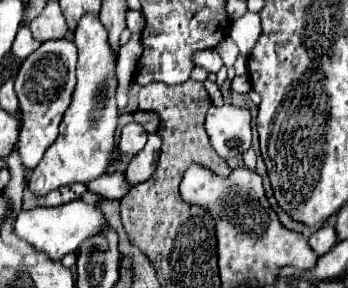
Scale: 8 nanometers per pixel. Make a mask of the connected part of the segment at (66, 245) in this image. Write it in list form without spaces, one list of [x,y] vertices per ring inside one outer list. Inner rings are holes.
[[[72,200],[56,208],[22,210],[16,218],[16,236],[44,250],[52,260],[62,260],[66,254],[76,252],[86,238],[98,234],[106,224],[108,220],[106,214],[100,210],[100,206],[92,206],[82,200]]]

